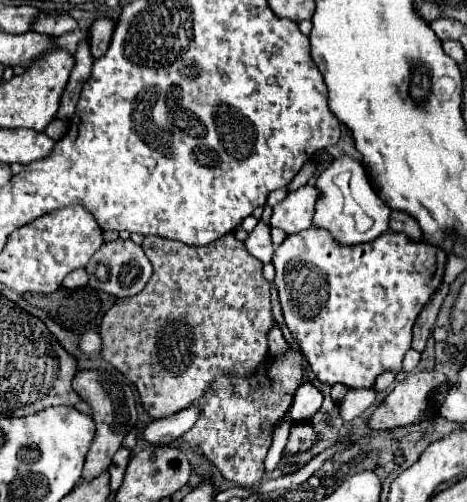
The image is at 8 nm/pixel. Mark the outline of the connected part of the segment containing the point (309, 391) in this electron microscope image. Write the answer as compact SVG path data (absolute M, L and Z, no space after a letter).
M304 381L296 395L294 395L294 403L290 407L290 417L292 421L308 421L316 415L316 411L322 407L322 393L310 383L310 381Z

